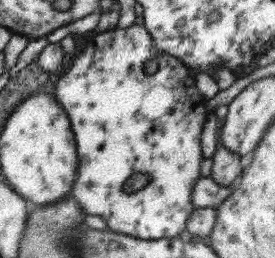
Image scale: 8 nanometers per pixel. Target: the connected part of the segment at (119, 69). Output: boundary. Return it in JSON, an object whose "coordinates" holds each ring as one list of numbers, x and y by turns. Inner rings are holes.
{"coordinates":[[141,25,95,33,91,37,95,51,79,53,71,59,71,67,55,83,53,98,65,111,74,135,77,153,76,179,70,196,85,214,99,215,107,229,145,241,175,238,185,231,185,221,193,213,191,189,201,178,201,127,209,114,207,99,195,88,194,77,187,65,175,57,160,55,154,49,149,32],[155,61,154,70,149,64],[135,173,145,173,149,183,135,191,123,193,121,185]]}

